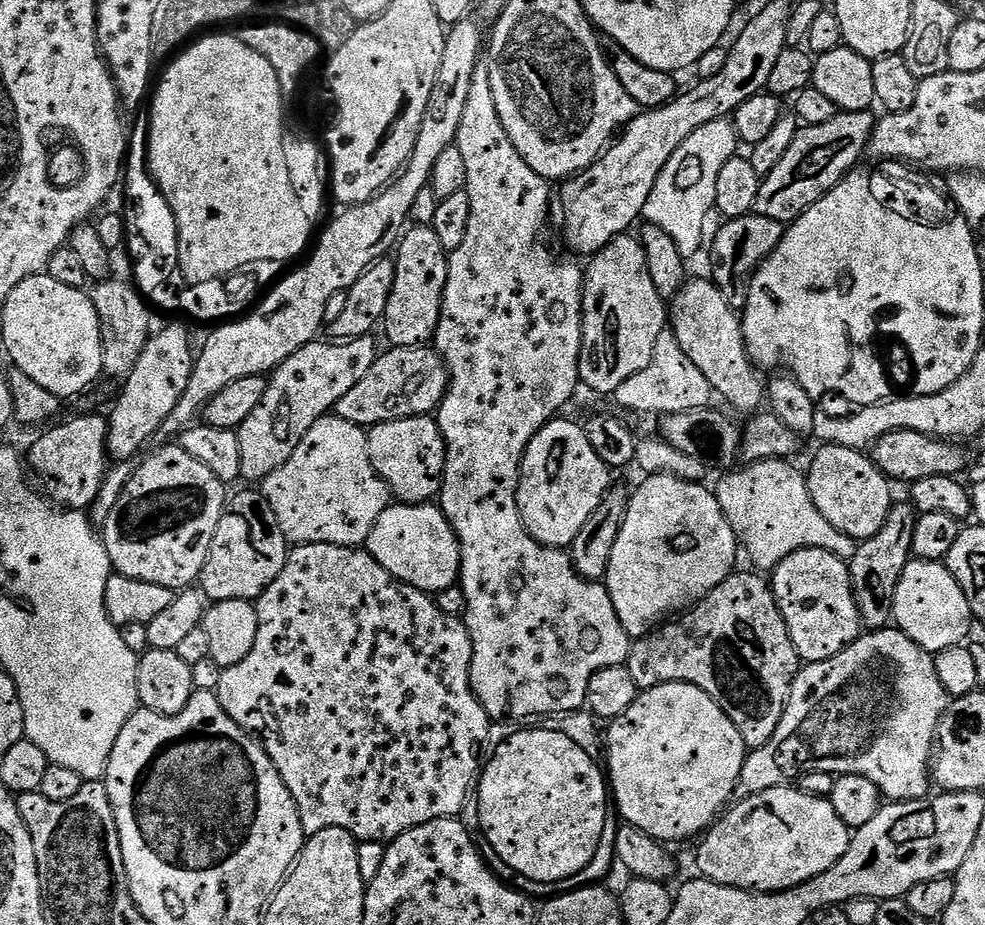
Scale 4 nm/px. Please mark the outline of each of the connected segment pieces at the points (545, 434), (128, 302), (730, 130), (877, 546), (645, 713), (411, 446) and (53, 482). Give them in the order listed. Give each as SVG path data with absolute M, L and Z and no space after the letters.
M552 419L524 451L518 506L526 530L538 543L567 549L578 538L578 530L598 510L614 481L606 462L594 454L587 431L574 421L564 419Z
M109 278L91 285L92 305L100 319L102 342L102 366L107 375L126 378L134 366L138 366L138 358L142 358L142 350L149 342L152 328L152 316L144 305L145 297L129 281Z
M731 119L710 122L702 126L674 150L670 162L658 174L658 182L654 190L650 190L650 198L644 207L643 219L647 223L658 226L658 230L666 230L678 246L678 254L686 258L705 247L704 223L708 215L713 215L716 203L714 202L714 189L718 182L718 173L722 166L730 162L730 158L737 155L738 141L736 138L736 125Z
M893 503L885 525L873 537L857 543L857 553L848 564L848 573L852 579L854 598L858 606L861 625L868 630L879 630L893 623L892 607L902 570L906 570L908 561L913 559L912 543L917 511L911 503Z
M663 684L643 689L630 710L612 722L606 734L606 752L607 748L606 776L610 781L615 811L616 808L620 811L619 819L625 824L633 824L638 830L646 830L650 838L668 846L672 846L675 840L695 841L716 823L729 807L736 788L738 792L746 755L738 726L730 722L710 694L689 684Z
M431 415L407 416L367 429L370 462L401 504L427 504L439 493L444 478L446 446L440 426Z
M103 415L76 416L65 424L59 424L39 433L41 436L33 442L32 449L26 452L26 464L38 484L40 479L39 487L53 504L74 512L83 512L91 509L92 503L98 498L98 490L102 490L104 476L110 467L108 422Z

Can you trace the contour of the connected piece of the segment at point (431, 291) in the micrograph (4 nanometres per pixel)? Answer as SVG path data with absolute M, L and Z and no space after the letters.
M417 224L409 227L401 235L395 249L394 259L394 286L390 290L390 302L386 302L386 314L382 321L384 336L387 342L394 348L423 348L433 343L438 318L442 314L442 298L446 294L446 282L448 281L448 257L449 253L438 242L438 234L427 224Z

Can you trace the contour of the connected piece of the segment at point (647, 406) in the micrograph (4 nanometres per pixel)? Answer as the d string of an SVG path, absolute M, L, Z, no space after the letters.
M666 330L658 337L658 343L654 346L654 358L650 358L650 366L634 378L626 378L622 386L614 394L617 400L628 412L645 412L648 416L673 416L682 414L686 410L695 408L707 408L713 399L714 393L710 382L706 382L706 374L686 358L686 353L678 343L678 338L670 330Z

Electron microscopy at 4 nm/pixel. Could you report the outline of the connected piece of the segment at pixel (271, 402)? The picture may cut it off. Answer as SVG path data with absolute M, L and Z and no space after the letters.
M369 334L357 340L327 342L328 344L313 342L302 346L302 350L290 354L290 358L286 358L286 362L282 362L272 369L267 377L268 385L266 394L262 396L262 402L258 402L258 407L251 412L250 418L246 418L246 422L242 422L236 429L242 458L241 481L249 480L252 483L249 485L259 485L270 474L274 474L274 470L278 470L278 466L286 466L286 462L290 462L290 454L294 454L294 450L298 450L298 442L302 442L302 438L306 438L306 434L310 434L310 426L314 426L314 422L329 415L335 409L337 402L355 384L362 382L362 378L366 378L366 373L370 371L370 366L374 366L378 355L374 337L375 335Z

